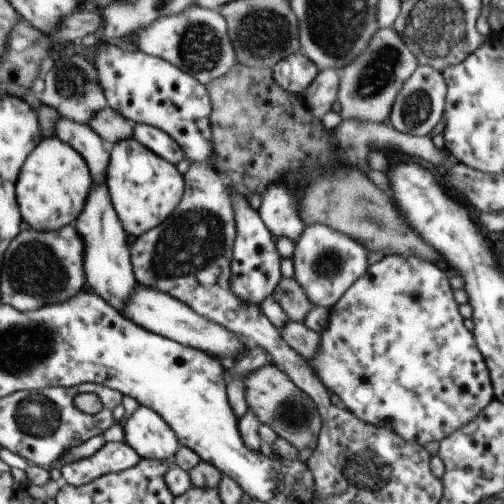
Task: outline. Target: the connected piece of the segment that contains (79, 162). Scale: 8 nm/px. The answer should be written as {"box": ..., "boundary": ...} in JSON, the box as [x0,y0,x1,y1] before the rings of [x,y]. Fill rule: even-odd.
{"box":[16,136,90,232],"boundary":[[[56,136],[43,138],[28,154],[16,182],[16,198],[24,222],[30,229],[40,232],[55,231],[74,224],[90,196],[90,186],[90,174],[80,153]]]}

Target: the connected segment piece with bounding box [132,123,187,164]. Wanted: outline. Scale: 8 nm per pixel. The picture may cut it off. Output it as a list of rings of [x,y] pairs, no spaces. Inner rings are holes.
[[[135,123],[132,137],[139,139],[145,147],[149,147],[157,155],[160,155],[160,158],[165,158],[168,162],[178,164],[187,158],[183,147],[167,131],[160,130],[155,126]]]

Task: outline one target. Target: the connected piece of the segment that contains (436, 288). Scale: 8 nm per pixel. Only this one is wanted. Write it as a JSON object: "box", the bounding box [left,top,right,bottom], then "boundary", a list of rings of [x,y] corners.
{"box":[309,255,495,447],"boundary":[[[385,255],[379,262],[368,265],[366,274],[361,276],[344,294],[342,298],[329,309],[328,326],[320,334],[320,346],[313,354],[312,360],[309,360],[314,374],[322,380],[322,384],[328,388],[330,394],[334,393],[346,410],[356,414],[356,418],[372,424],[372,426],[390,425],[391,428],[406,442],[416,442],[423,447],[428,442],[440,442],[449,434],[462,428],[464,424],[472,422],[480,410],[484,410],[492,400],[495,394],[488,372],[488,367],[484,362],[484,357],[475,343],[473,333],[466,329],[464,318],[460,315],[459,304],[456,303],[453,294],[453,288],[450,286],[450,272],[448,272],[440,263],[430,262],[424,258],[416,256],[404,257],[402,255]]]}

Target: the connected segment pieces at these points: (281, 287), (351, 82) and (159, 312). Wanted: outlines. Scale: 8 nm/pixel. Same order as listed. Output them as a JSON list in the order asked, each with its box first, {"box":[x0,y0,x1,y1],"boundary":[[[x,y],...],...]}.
[{"box":[272,277,314,322],"boundary":[[[282,277],[276,290],[272,292],[272,296],[280,304],[290,321],[304,322],[304,318],[314,307],[294,277]]]},{"box":[337,28,418,122],"boundary":[[[378,28],[370,39],[366,50],[356,56],[350,66],[344,66],[342,80],[339,80],[337,101],[340,102],[342,119],[358,118],[368,122],[384,122],[390,116],[394,96],[402,90],[404,82],[412,76],[418,66],[407,44],[391,28]]]},{"box":[122,283,248,365],"boundary":[[[138,283],[134,292],[130,292],[130,298],[126,300],[126,304],[122,306],[124,306],[122,313],[132,319],[132,322],[139,323],[144,330],[172,339],[182,346],[188,345],[201,351],[207,351],[226,365],[230,365],[238,357],[248,353],[247,340],[242,335],[234,334],[227,327],[204,318],[204,315],[192,310],[187,303],[174,298],[171,294],[156,290],[156,288],[142,286]]]}]

